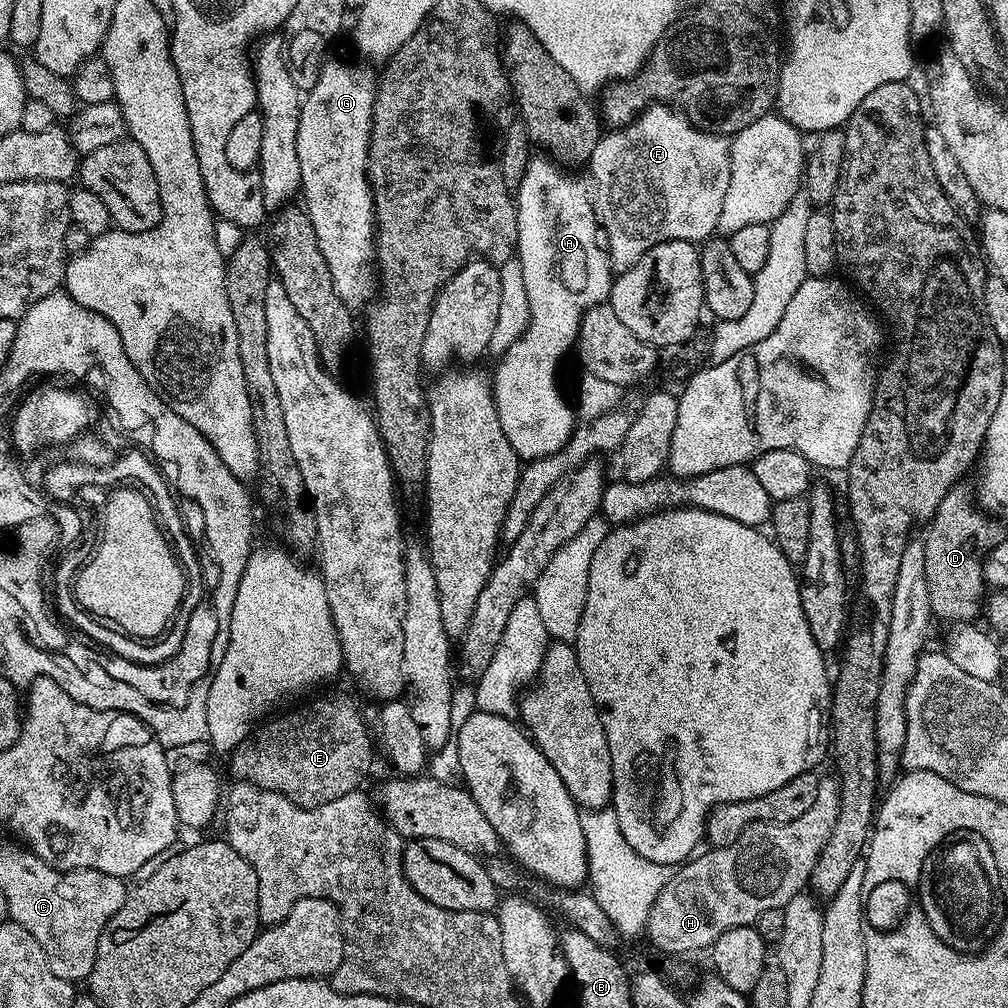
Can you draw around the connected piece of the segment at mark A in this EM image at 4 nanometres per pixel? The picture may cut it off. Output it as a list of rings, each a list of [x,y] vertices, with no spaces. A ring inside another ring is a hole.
[[[533,155],[514,192],[518,218],[516,256],[526,282],[526,298],[530,298],[530,322],[520,338],[499,357],[500,365],[496,373],[491,373],[490,379],[499,421],[502,422],[502,434],[506,434],[506,442],[510,442],[516,455],[526,462],[562,450],[572,436],[572,429],[577,427],[577,413],[560,393],[556,375],[560,372],[564,355],[573,351],[584,313],[596,304],[605,303],[612,294],[612,263],[608,261],[605,245],[598,235],[596,209],[592,207],[589,189],[585,181],[583,184],[575,180],[568,172],[571,171],[562,170],[561,165],[547,155]]]

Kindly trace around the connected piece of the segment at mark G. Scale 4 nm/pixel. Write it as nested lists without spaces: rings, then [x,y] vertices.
[[[325,59],[320,68],[320,77],[315,86],[303,97],[298,118],[298,166],[302,170],[300,186],[302,189],[303,207],[306,209],[310,222],[314,226],[314,234],[318,238],[318,250],[322,250],[322,258],[326,258],[326,266],[330,266],[330,278],[334,278],[334,290],[338,290],[338,298],[351,310],[358,310],[368,299],[371,301],[378,292],[378,276],[374,271],[374,237],[376,230],[376,210],[372,203],[372,186],[368,182],[368,147],[372,133],[372,111],[376,101],[376,84],[374,76],[368,72],[359,72],[352,64],[343,64],[340,60]]]

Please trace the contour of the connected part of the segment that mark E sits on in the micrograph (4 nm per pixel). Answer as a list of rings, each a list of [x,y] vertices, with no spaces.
[[[328,696],[325,700],[314,701],[312,708],[288,712],[277,720],[272,719],[265,719],[259,726],[253,727],[250,735],[231,752],[232,772],[237,781],[256,784],[260,788],[282,794],[299,808],[317,808],[361,787],[360,783],[367,778],[372,768],[374,740],[368,737],[364,716],[350,697]]]

